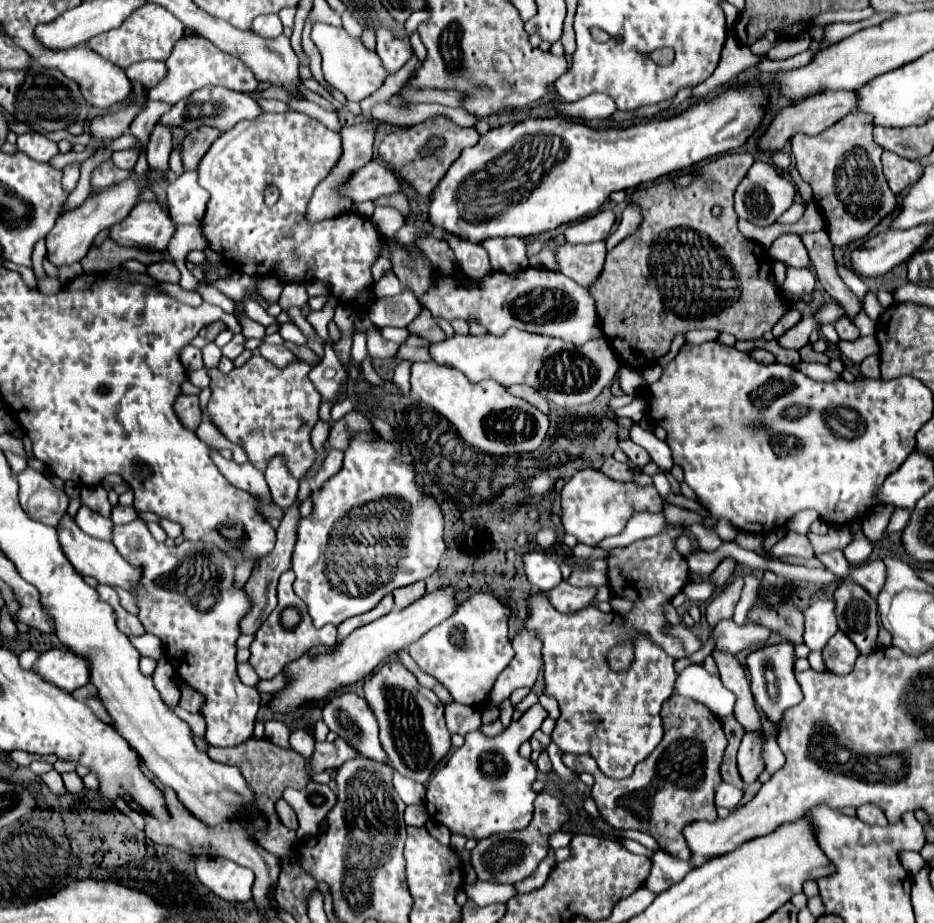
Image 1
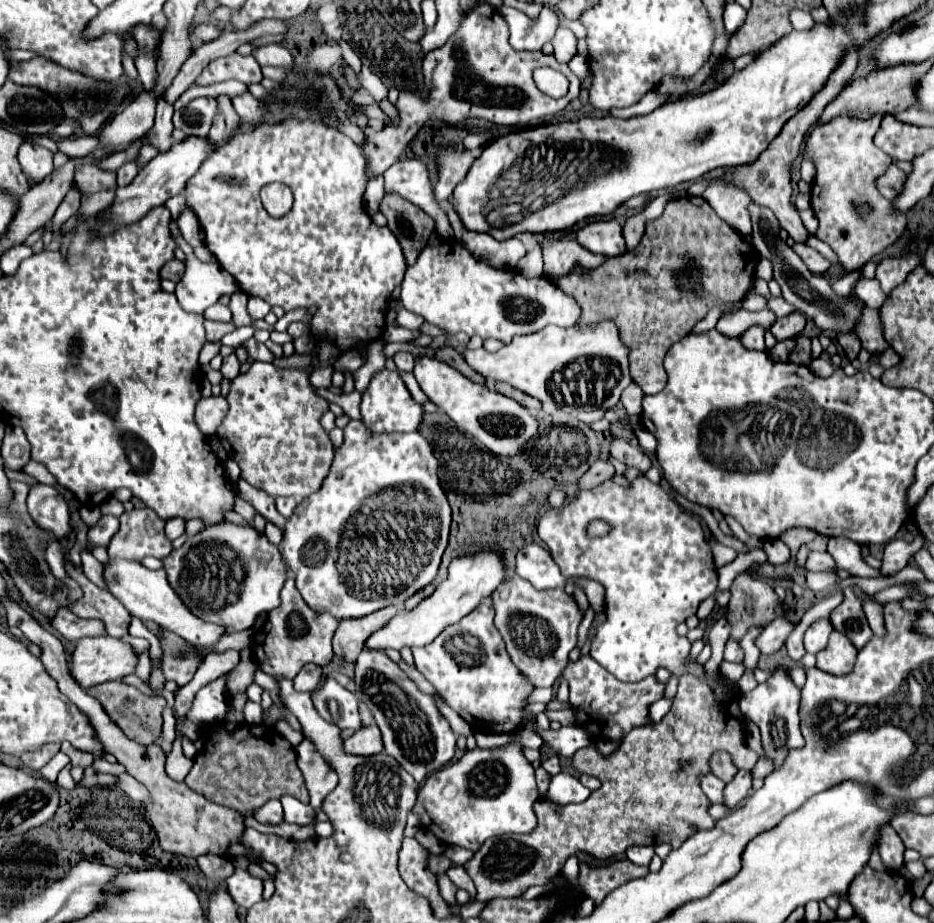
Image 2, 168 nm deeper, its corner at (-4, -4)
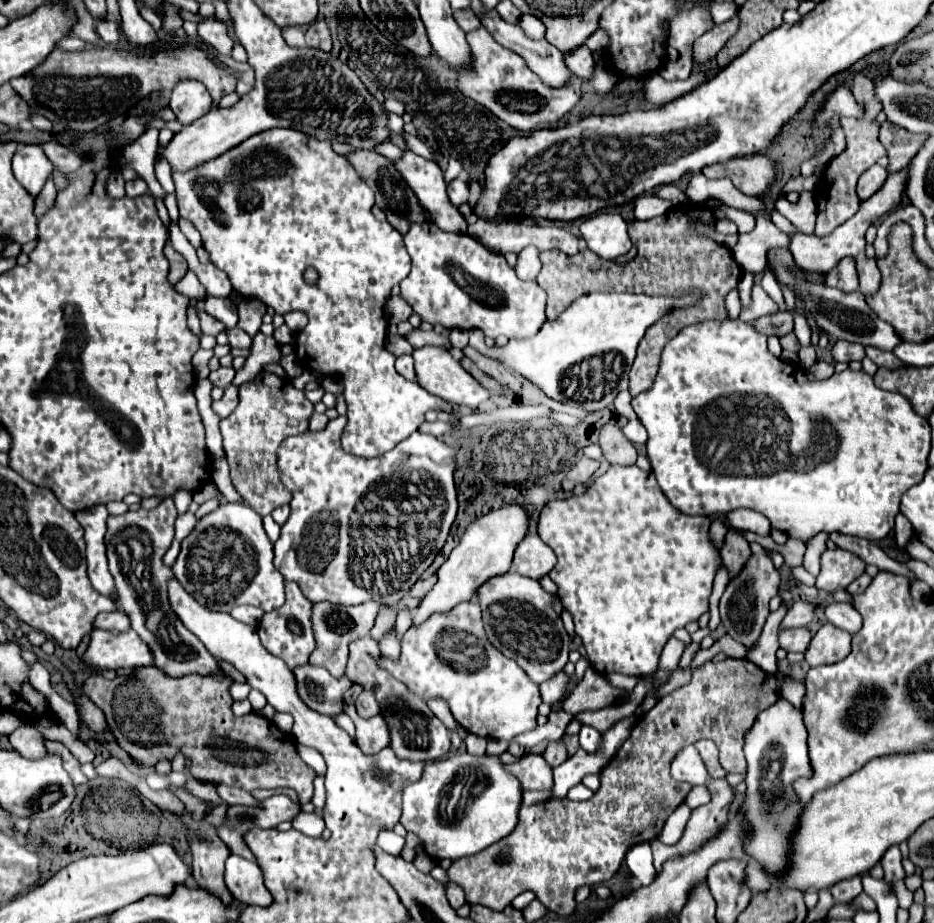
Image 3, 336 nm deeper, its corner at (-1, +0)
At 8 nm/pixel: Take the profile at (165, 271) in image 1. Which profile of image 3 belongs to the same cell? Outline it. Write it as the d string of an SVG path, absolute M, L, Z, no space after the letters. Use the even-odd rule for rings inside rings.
M167 244L165 246L165 256L167 256L167 260L169 260L169 264L171 264L171 272L169 272L169 282L171 284L177 284L185 274L187 274L187 270L189 270L189 266L187 266L187 262L185 262L185 258L177 252L177 250L173 250L173 246L171 244Z

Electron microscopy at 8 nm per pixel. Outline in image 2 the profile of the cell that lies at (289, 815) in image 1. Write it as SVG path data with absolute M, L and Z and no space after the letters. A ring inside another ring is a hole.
M270 800L270 802L266 802L266 806L256 810L254 818L260 824L280 824L280 822L284 822L284 808L280 806L280 800Z

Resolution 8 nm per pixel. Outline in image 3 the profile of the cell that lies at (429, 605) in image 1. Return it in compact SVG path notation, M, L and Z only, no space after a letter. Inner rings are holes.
M509 504L499 510L491 510L489 514L471 522L467 526L461 542L453 548L447 562L439 568L437 584L433 586L433 590L429 594L423 596L419 608L413 616L413 624L421 624L431 614L447 612L453 606L457 606L459 602L471 600L483 582L487 582L491 576L505 574L511 566L515 546L525 538L527 530L529 530L527 520L529 520L529 514L523 504Z

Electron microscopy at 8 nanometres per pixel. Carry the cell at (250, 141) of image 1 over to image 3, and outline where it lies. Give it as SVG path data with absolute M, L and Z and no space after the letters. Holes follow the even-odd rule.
M265 130L207 162L203 170L193 168L185 174L171 172L171 176L181 218L199 230L209 260L229 276L233 290L243 298L261 300L277 314L291 310L307 314L309 324L297 334L295 354L305 368L325 376L337 376L343 382L347 426L341 444L347 452L363 458L389 452L423 424L427 410L447 412L449 422L455 426L453 430L459 430L453 404L429 394L417 382L401 378L393 366L395 356L385 348L385 302L393 286L409 274L411 258L405 250L403 236L389 222L375 220L371 214L375 204L373 190L341 154L331 150L331 142L309 138L297 130ZM307 268L317 270L319 278L315 284L305 282L303 274Z

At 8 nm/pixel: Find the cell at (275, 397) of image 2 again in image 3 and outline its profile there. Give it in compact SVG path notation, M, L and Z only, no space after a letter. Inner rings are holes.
M263 370L251 382L239 386L239 406L233 410L233 414L221 420L223 450L231 466L231 482L245 504L249 504L259 516L267 516L275 508L291 502L291 494L281 484L277 474L275 452L281 440L287 436L297 436L309 430L311 414L313 404L301 390L295 390L287 380Z

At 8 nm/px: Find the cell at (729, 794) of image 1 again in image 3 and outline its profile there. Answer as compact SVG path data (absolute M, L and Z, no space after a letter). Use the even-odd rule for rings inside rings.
M685 746L671 762L671 774L675 780L689 782L689 784L707 784L709 774L705 770L705 764L701 762L701 756L697 754L695 746Z

